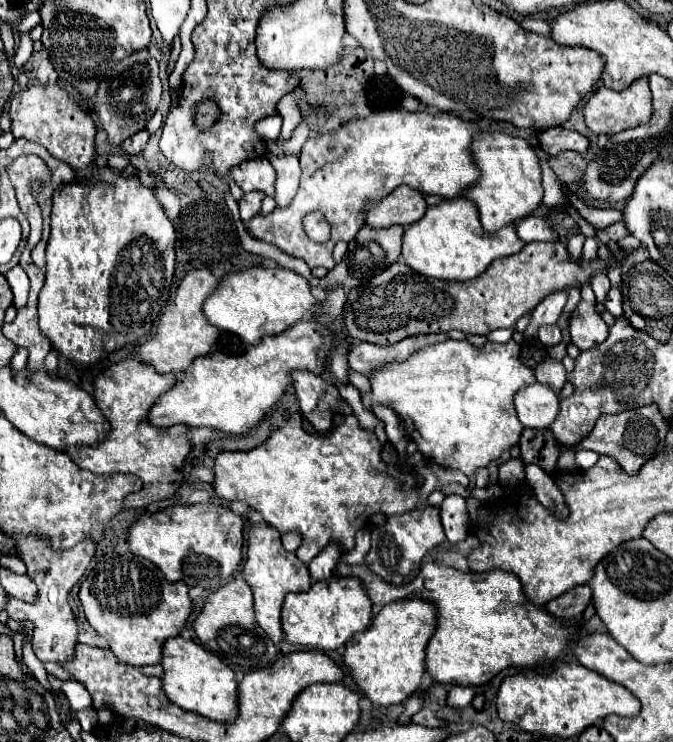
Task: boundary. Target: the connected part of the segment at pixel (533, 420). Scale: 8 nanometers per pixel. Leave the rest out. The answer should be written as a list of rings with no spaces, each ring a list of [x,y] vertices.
[[[535,383],[515,395],[515,409],[523,427],[545,429],[559,413],[559,395],[547,385]]]

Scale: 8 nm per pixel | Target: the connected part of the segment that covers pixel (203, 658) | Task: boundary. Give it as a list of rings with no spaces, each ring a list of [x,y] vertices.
[[[183,637],[167,639],[163,645],[163,691],[171,703],[179,705],[185,711],[193,711],[205,719],[217,723],[235,721],[239,715],[237,705],[237,679],[229,665],[225,665],[215,653],[197,645],[195,641],[185,641]]]

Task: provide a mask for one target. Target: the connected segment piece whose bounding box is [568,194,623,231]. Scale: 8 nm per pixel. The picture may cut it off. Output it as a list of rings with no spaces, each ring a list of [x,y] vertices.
[[[575,194],[568,195],[570,196],[569,200],[572,206],[577,209],[577,211],[581,213],[581,217],[583,217],[589,225],[593,225],[597,231],[599,231],[599,229],[605,229],[605,227],[609,227],[609,225],[613,225],[613,223],[617,223],[617,221],[623,219],[623,213],[617,211],[617,209],[591,207],[591,205],[579,201]]]

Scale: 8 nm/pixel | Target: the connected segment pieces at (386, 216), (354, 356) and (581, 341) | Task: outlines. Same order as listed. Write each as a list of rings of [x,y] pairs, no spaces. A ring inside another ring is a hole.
[[[399,185],[379,201],[365,203],[365,225],[383,229],[391,225],[411,225],[427,211],[423,195],[407,185]]]
[[[441,333],[441,335],[413,335],[413,337],[405,337],[395,345],[373,345],[373,343],[355,343],[351,353],[349,353],[349,367],[365,377],[369,377],[369,373],[373,369],[379,369],[383,363],[391,365],[393,361],[403,361],[409,355],[413,355],[415,351],[427,347],[427,345],[435,345],[439,341],[447,341],[449,335]]]
[[[585,285],[581,289],[581,301],[577,309],[571,315],[569,321],[569,333],[573,345],[577,345],[581,351],[591,349],[595,345],[601,345],[607,339],[609,327],[601,319],[601,313],[595,307],[595,295],[591,291],[591,285]]]

